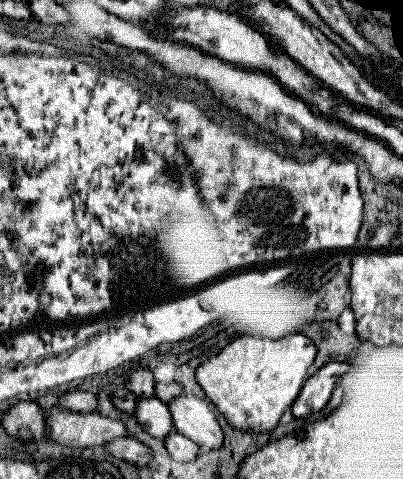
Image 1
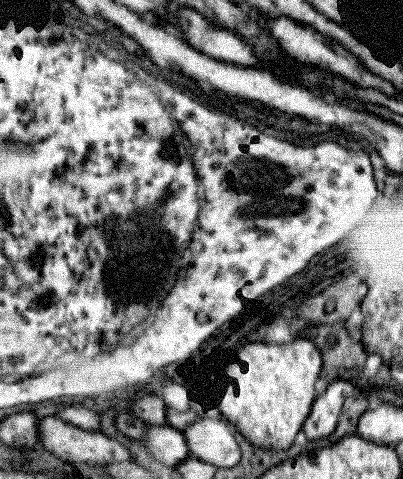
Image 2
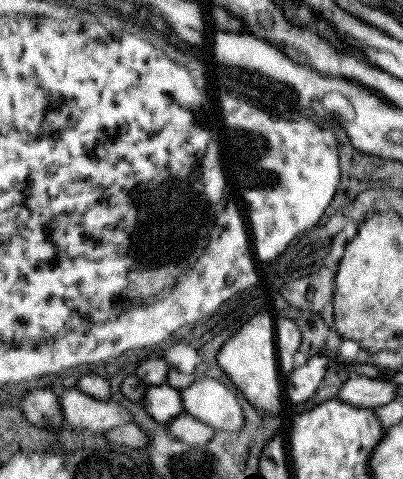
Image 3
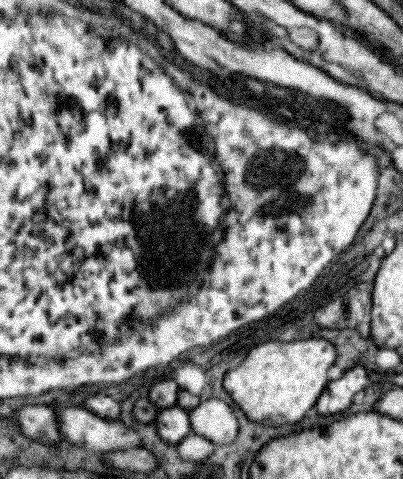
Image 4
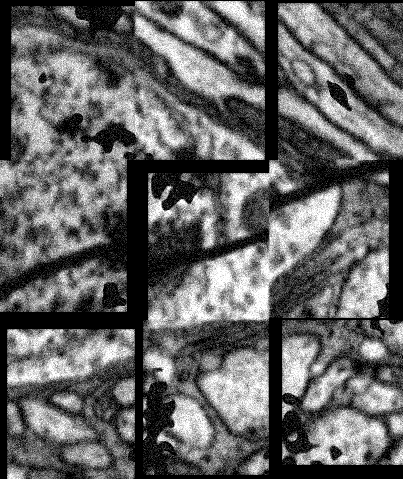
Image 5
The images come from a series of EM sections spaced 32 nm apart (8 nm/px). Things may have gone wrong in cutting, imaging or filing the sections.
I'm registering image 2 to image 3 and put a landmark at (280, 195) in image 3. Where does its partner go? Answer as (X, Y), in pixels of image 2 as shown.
(303, 218)

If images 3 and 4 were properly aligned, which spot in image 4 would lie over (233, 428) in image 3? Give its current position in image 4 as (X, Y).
(232, 441)

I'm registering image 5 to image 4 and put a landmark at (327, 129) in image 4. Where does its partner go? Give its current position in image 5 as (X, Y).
(306, 168)

